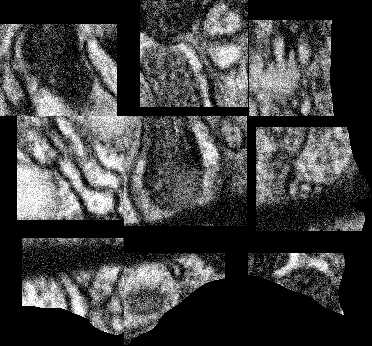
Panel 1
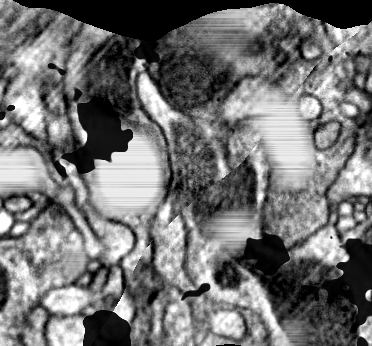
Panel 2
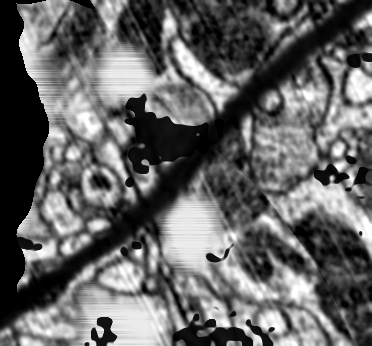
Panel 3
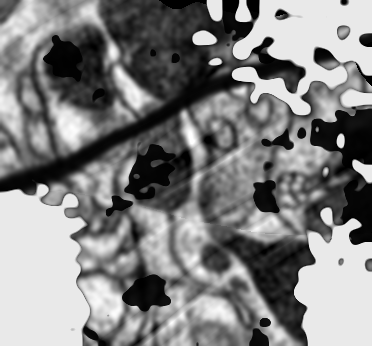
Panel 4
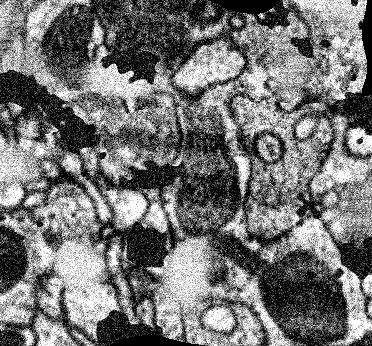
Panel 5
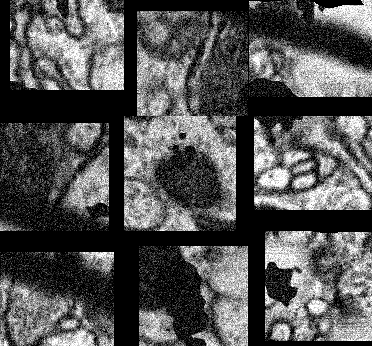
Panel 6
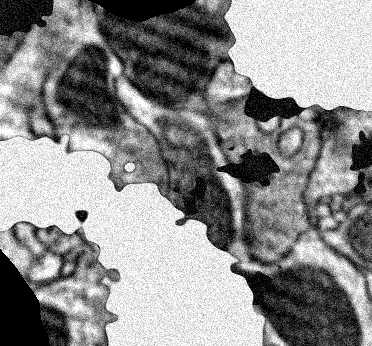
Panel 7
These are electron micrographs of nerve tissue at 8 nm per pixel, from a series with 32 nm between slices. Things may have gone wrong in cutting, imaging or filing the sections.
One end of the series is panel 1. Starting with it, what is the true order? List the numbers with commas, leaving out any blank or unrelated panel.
1, 4, 7, 2, 5, 3, 6

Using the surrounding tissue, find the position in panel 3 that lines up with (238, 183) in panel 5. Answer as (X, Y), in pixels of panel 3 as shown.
(244, 138)

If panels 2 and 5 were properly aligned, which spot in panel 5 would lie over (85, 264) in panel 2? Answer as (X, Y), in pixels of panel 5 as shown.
(100, 231)

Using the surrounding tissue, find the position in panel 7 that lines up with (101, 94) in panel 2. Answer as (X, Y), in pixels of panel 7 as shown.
(82, 107)

